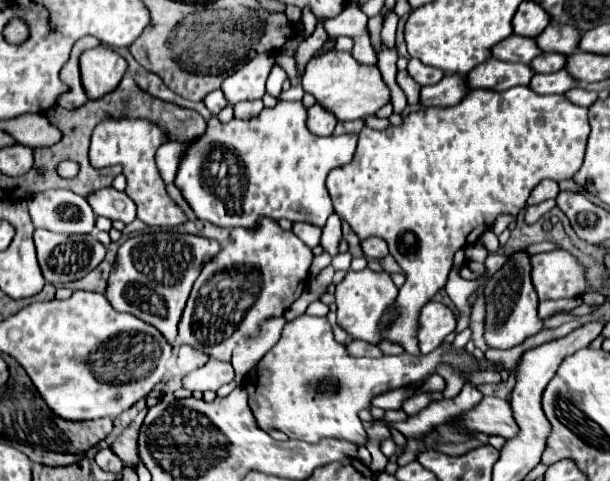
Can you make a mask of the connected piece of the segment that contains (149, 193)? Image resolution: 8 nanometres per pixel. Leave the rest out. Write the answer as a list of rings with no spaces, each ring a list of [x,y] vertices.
[[[109,117],[109,119],[103,119],[97,125],[97,129],[93,131],[91,149],[89,149],[89,161],[93,167],[97,167],[97,169],[109,167],[109,165],[123,167],[123,175],[127,177],[125,193],[135,201],[137,217],[143,223],[155,225],[155,227],[177,227],[187,221],[187,215],[183,213],[183,209],[171,197],[167,197],[165,183],[157,171],[155,153],[167,141],[169,141],[167,131],[153,121],[129,119],[129,117],[127,119]]]

